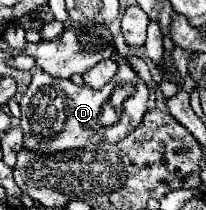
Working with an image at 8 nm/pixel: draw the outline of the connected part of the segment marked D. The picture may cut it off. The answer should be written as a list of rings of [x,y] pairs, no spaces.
[[[115,56],[115,62],[117,74],[99,90],[85,84],[77,86],[71,80],[57,80],[47,76],[47,72],[35,70],[29,88],[19,100],[25,148],[35,152],[57,152],[99,142],[119,142],[129,136],[143,122],[149,88],[123,56]]]

